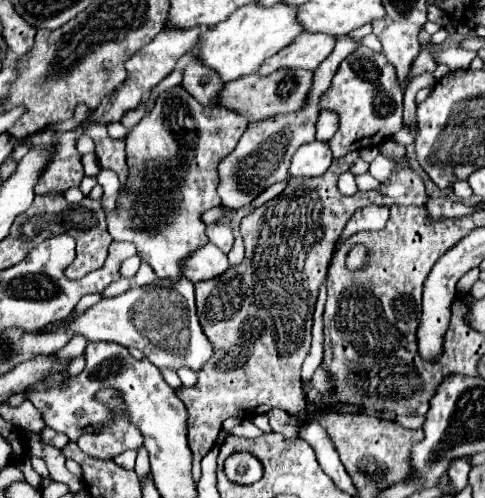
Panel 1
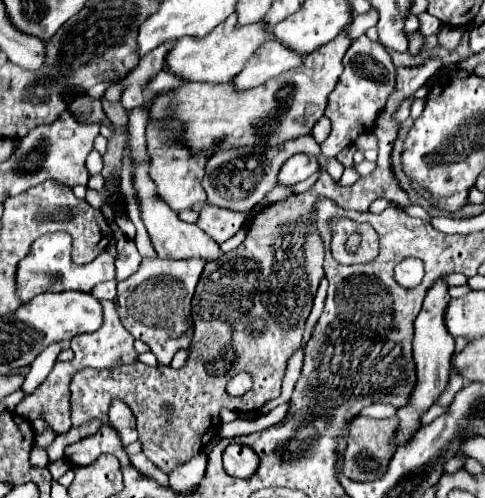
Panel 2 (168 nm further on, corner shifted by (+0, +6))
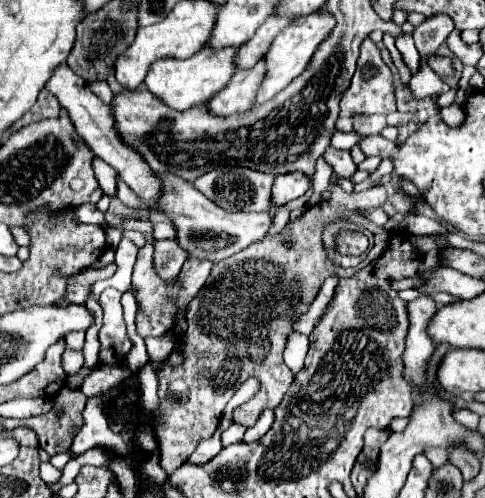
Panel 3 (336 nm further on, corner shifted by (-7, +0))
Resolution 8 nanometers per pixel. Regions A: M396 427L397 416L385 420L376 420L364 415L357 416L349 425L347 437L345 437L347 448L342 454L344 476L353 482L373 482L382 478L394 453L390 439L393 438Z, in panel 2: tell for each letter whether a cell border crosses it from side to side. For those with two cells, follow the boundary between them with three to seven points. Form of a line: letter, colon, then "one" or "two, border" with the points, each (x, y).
A: one

